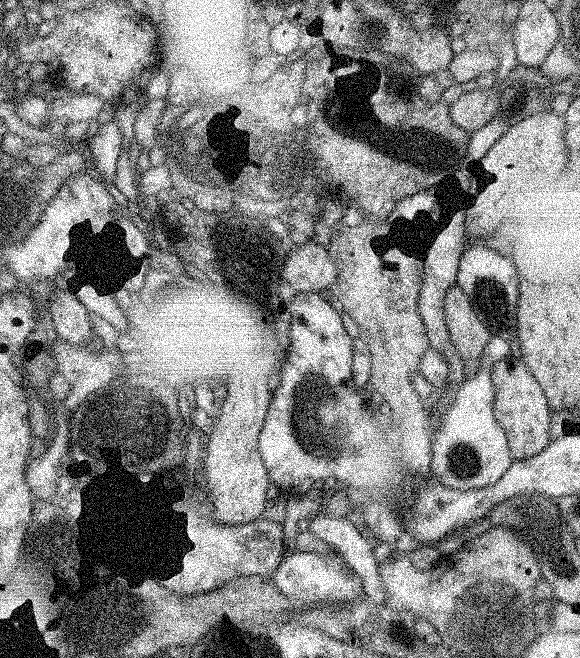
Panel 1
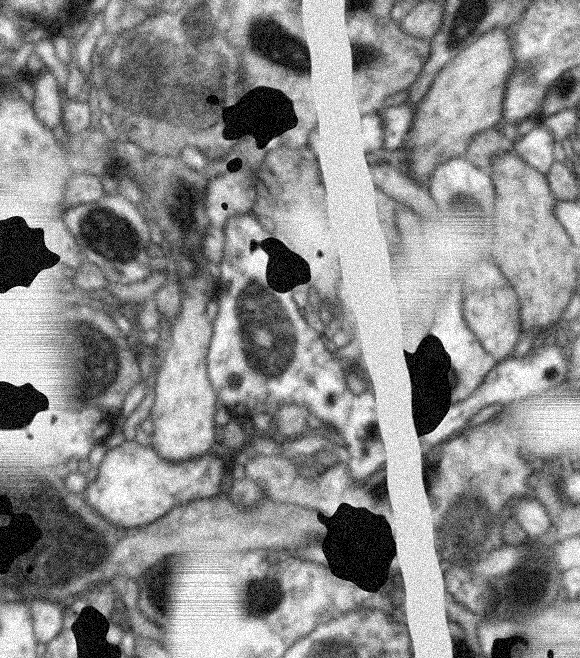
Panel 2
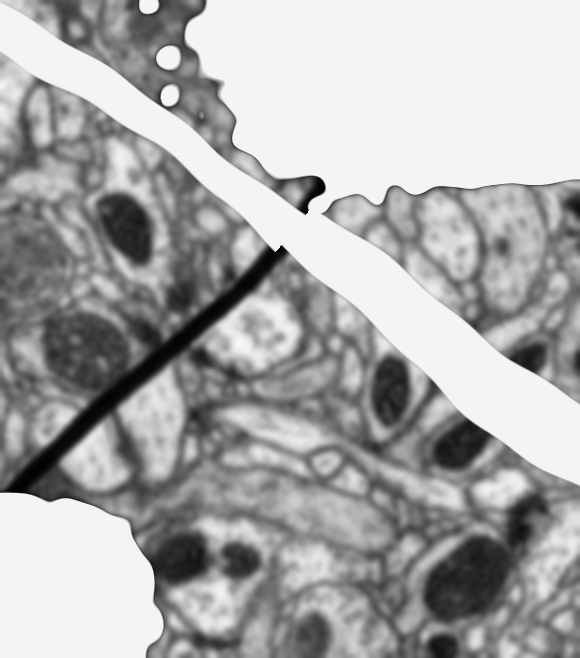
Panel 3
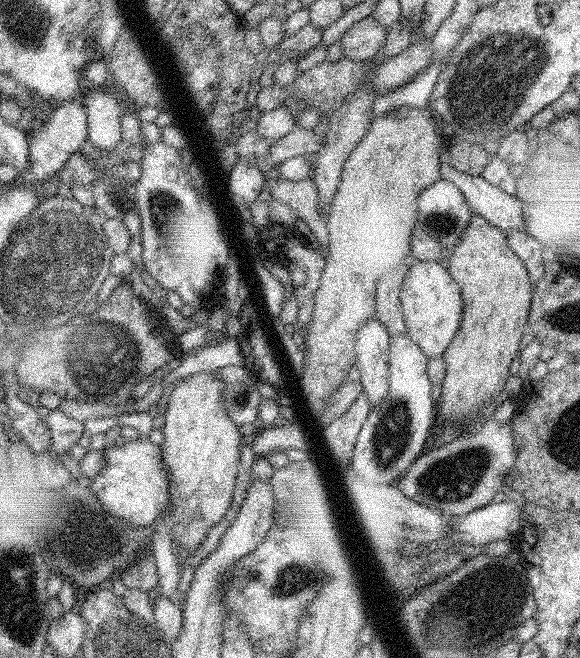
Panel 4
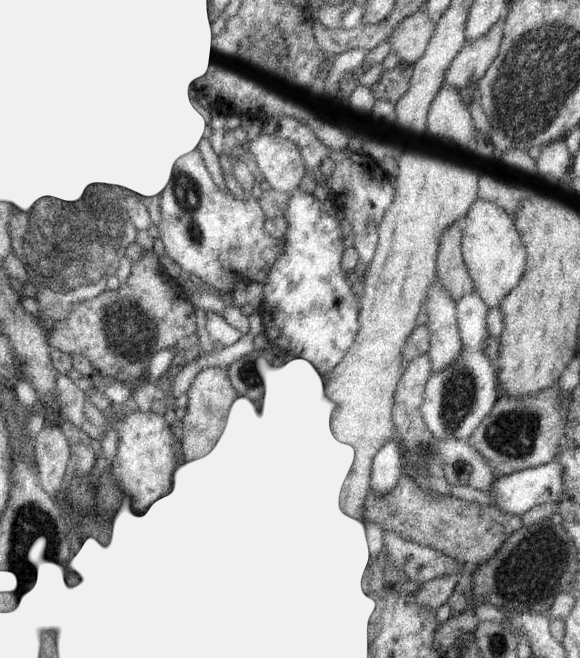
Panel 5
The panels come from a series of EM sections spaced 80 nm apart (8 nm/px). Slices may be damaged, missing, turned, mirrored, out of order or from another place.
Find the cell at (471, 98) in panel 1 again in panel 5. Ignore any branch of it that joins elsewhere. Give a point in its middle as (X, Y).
(410, 40)

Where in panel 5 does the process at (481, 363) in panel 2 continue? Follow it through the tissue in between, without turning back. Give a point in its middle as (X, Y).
(455, 401)

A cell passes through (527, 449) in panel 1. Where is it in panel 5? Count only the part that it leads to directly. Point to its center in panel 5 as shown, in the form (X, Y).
(495, 257)

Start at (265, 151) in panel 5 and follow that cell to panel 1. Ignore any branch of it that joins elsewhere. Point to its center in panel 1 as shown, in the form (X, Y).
(307, 269)

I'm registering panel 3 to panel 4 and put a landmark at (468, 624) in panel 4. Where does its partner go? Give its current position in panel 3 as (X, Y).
(456, 593)

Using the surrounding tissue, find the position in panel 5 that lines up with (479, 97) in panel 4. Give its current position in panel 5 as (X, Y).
(527, 96)

